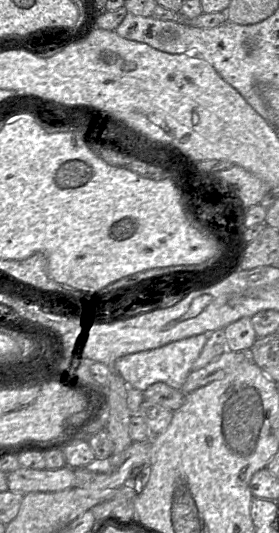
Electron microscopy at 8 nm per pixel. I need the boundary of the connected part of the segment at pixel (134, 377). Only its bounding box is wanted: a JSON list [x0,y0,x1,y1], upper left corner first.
[115,334,209,413]

